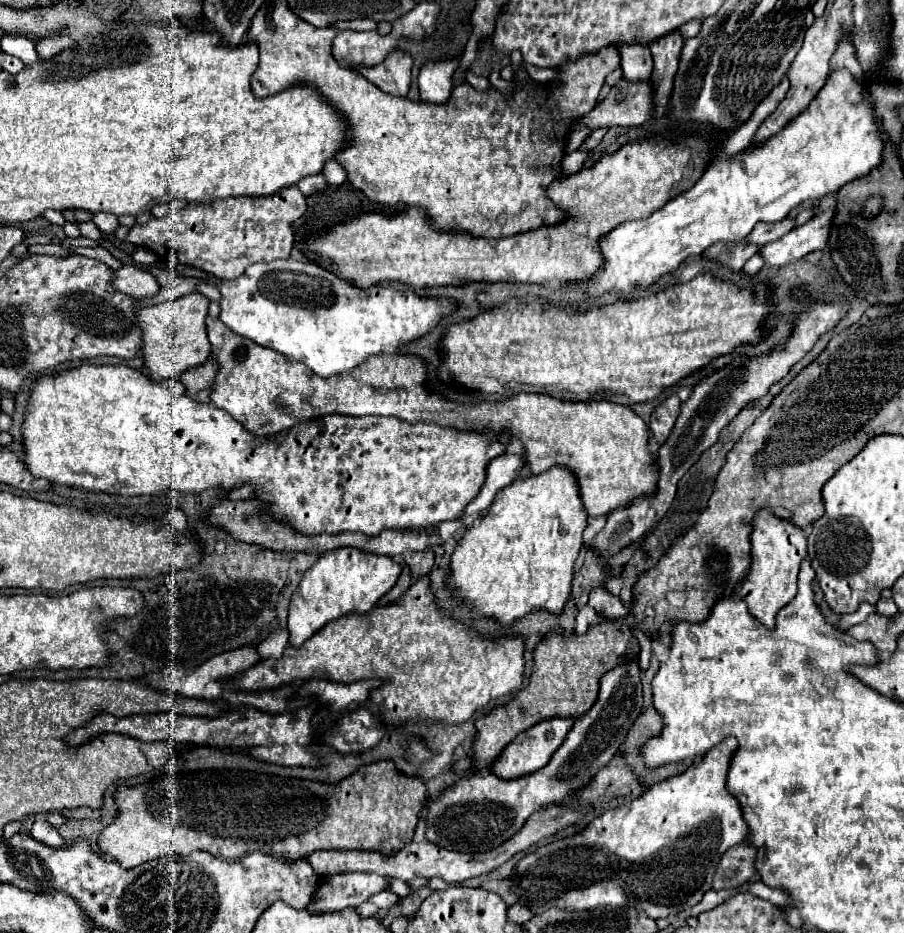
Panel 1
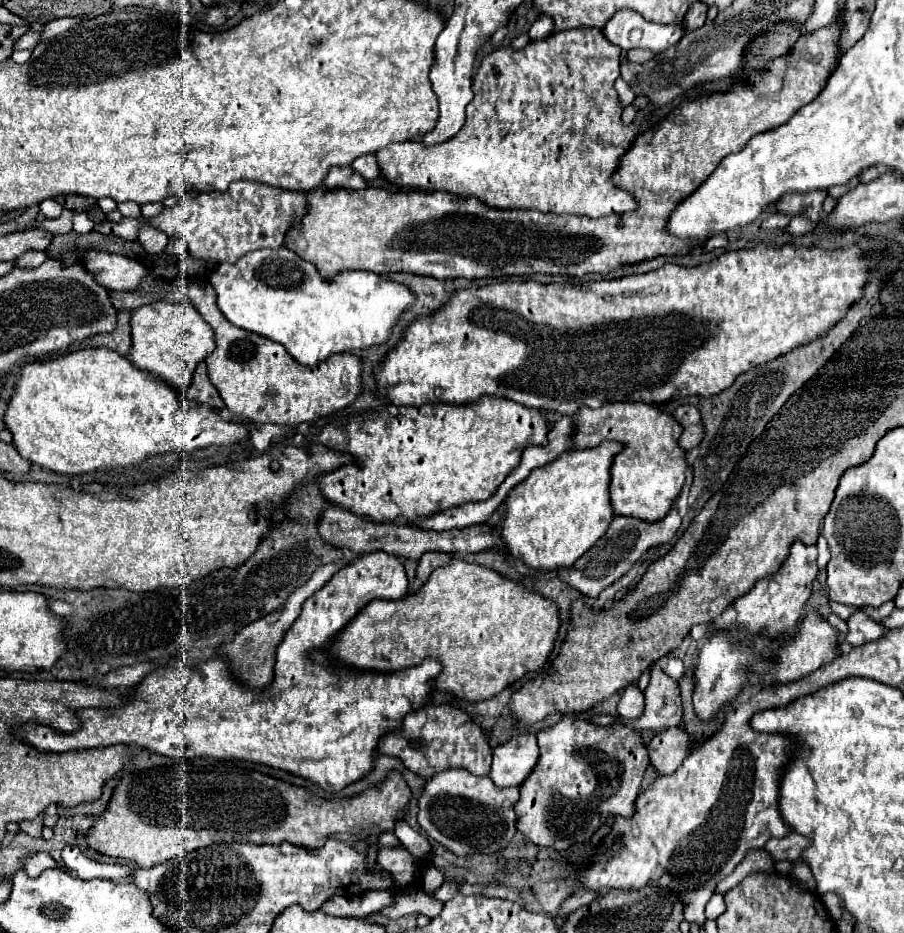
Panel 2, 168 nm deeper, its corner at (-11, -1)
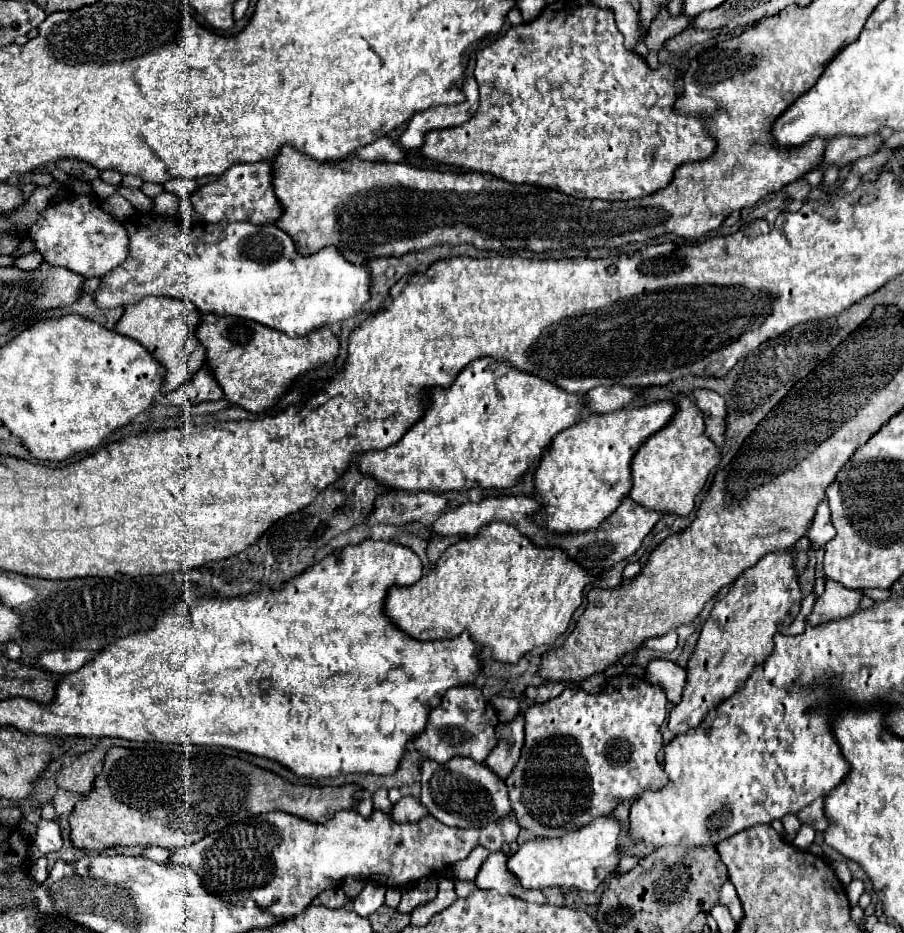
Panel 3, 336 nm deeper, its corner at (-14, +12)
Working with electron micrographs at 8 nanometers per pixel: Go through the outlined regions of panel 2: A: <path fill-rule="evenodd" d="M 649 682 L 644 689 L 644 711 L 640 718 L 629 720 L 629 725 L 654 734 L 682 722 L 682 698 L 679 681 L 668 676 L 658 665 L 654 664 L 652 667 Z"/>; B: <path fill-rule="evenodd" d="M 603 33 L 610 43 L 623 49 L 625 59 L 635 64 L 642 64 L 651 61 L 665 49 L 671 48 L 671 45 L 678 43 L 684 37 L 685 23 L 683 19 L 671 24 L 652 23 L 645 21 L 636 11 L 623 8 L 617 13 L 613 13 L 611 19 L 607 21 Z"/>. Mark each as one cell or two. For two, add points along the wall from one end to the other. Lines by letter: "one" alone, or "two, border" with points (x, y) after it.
A: one
B: two, border (624, 54), (631, 48), (644, 48), (649, 49), (655, 55)

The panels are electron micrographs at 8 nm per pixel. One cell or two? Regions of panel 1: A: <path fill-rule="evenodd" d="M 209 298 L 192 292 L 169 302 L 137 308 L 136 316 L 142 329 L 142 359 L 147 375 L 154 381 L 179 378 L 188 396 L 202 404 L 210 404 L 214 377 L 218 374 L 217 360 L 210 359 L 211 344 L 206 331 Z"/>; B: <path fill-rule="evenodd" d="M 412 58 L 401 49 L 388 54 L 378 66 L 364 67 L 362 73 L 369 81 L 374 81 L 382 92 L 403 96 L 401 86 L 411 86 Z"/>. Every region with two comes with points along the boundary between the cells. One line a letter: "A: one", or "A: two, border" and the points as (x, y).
A: two, border (209, 359), (189, 367), (178, 377)
B: one

